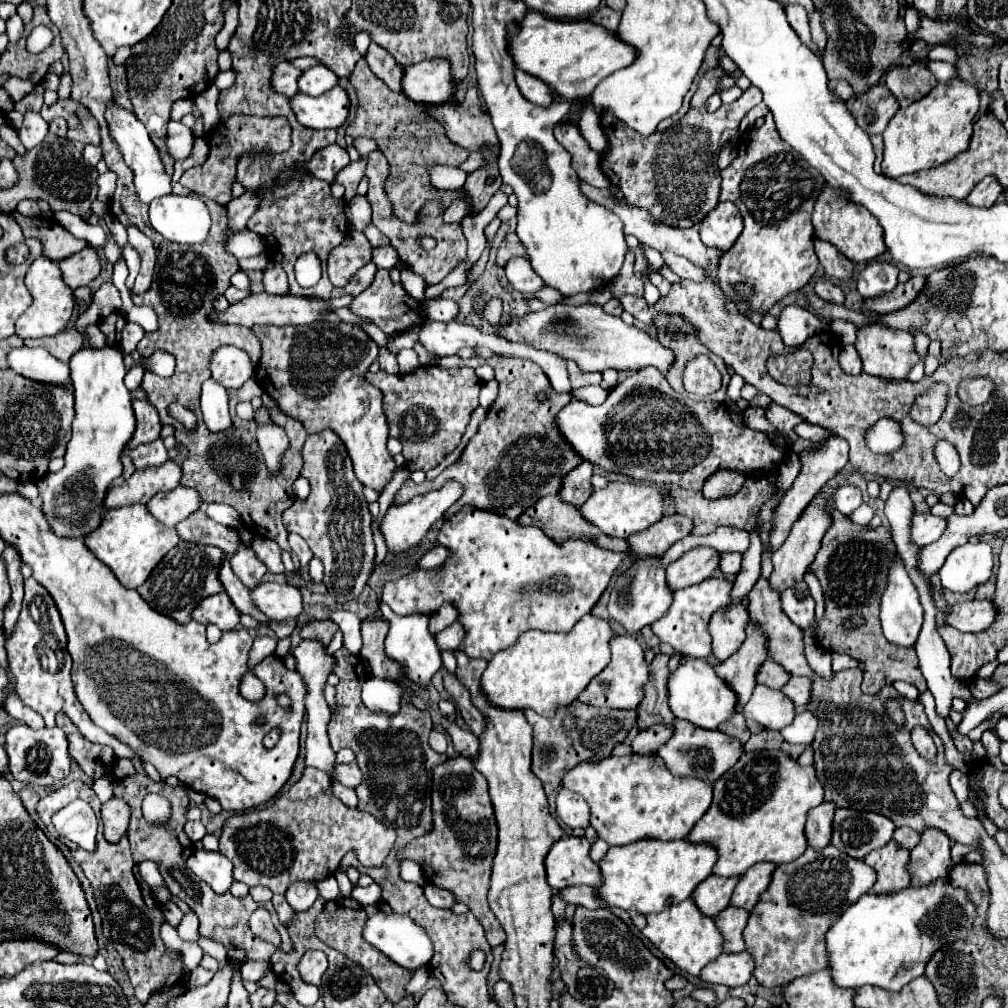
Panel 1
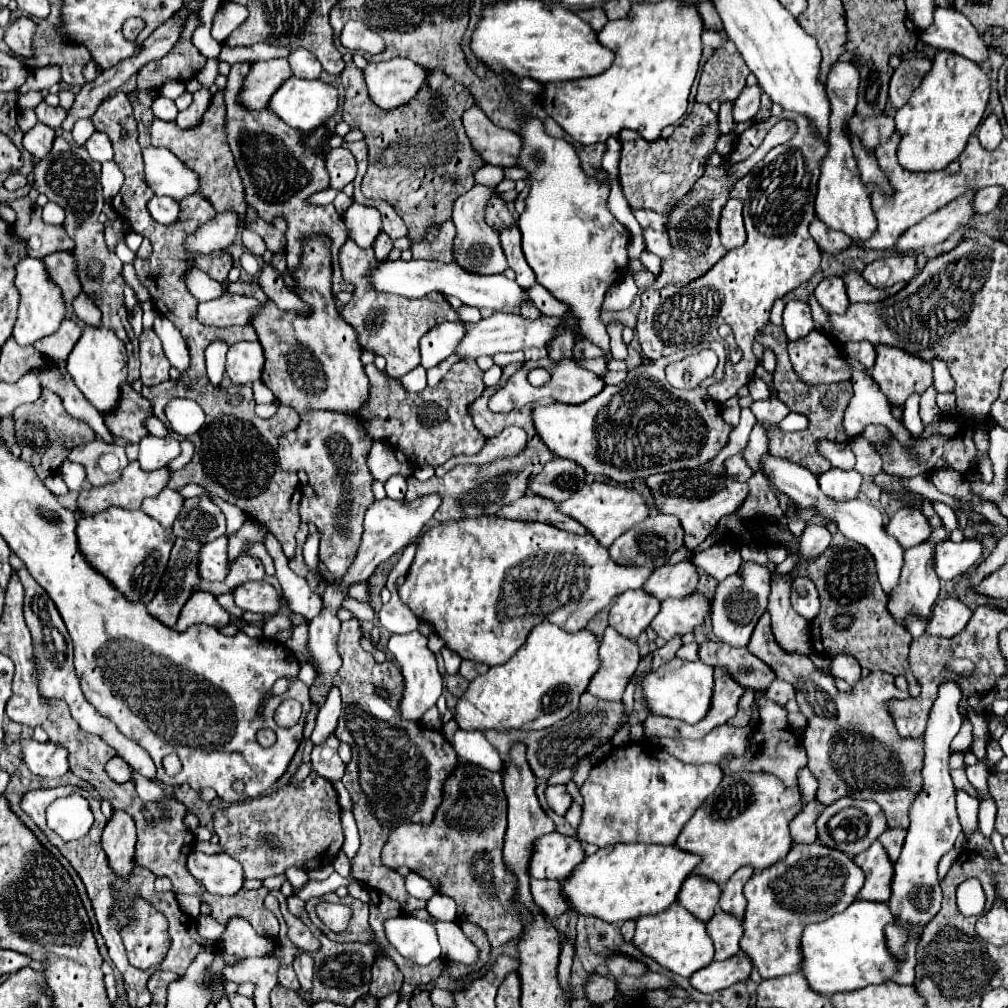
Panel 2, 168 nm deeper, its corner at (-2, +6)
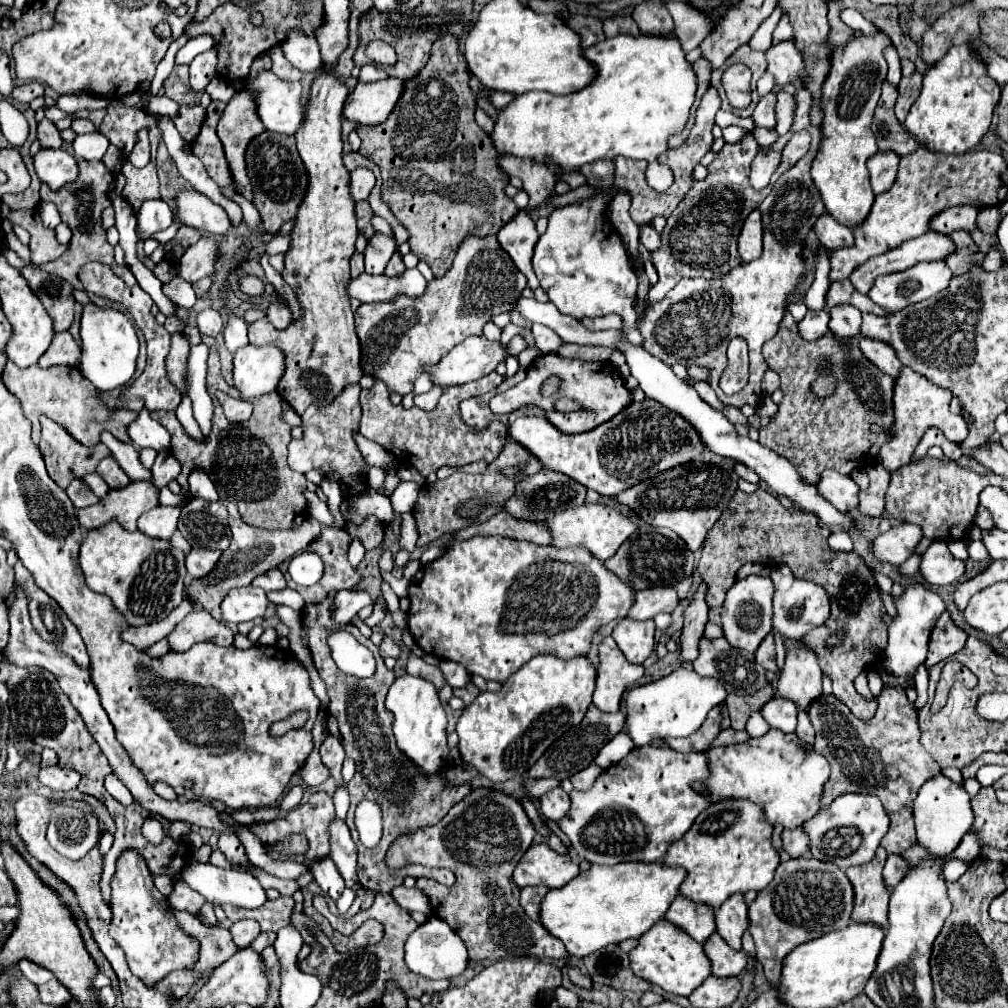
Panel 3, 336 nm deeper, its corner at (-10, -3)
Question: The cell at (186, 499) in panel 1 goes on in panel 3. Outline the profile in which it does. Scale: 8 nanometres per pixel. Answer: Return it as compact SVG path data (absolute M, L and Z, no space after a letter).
M154 507L138 519L138 531L146 533L148 537L168 539L176 531L178 517L178 507Z

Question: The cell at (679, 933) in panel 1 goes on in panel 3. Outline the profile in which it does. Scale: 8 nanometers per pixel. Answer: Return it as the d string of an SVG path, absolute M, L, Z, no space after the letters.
M664 919L638 939L638 945L630 951L630 967L636 977L662 987L666 993L682 997L688 997L710 975L710 961L702 957L702 945Z

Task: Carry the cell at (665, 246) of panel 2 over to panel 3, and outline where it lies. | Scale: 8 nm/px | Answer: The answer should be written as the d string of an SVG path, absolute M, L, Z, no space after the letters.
M652 223L640 225L640 241L642 241L642 245L644 245L648 251L658 249L658 245L660 245L660 235L658 235L658 231L652 227Z

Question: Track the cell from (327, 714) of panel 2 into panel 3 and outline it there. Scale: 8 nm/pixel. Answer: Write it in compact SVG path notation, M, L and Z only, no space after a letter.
M328 735L322 745L320 745L320 755L322 755L322 761L330 767L330 775L335 779L336 786L342 787L346 783L342 779L341 769L342 761L344 761L344 749L340 745L340 741L332 735Z

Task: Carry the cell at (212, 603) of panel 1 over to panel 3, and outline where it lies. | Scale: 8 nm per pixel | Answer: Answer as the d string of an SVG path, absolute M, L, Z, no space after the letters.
M194 609L168 635L170 651L178 651L178 653L184 653L194 643L202 643L202 641L220 647L230 647L234 641L234 633L224 623L210 617L210 613L202 613L200 609Z

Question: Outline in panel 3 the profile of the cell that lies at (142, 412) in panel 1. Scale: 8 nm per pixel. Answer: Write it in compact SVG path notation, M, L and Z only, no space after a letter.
M12 361L6 363L4 367L4 385L8 391L20 401L24 415L32 421L32 441L40 441L40 417L46 415L54 423L62 425L78 443L84 447L94 447L100 443L100 435L104 431L110 431L118 441L130 443L130 437L126 437L126 427L130 421L134 421L134 413L128 409L106 409L96 395L92 395L94 385L76 367L48 367L40 369L38 365L30 369L18 369Z

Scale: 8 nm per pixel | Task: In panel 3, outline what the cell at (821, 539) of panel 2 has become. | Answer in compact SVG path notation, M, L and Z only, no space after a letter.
M834 531L830 535L830 547L832 549L838 549L838 551L852 551L854 545L852 545L852 537L844 531Z

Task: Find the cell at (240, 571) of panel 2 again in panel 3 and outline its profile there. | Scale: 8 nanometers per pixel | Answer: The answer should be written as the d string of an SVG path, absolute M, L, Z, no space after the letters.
M272 569L270 573L264 573L262 577L256 577L256 579L252 581L252 585L256 585L256 587L264 589L266 593L270 593L270 591L280 591L280 589L284 589L284 587L286 587L286 579L284 579L284 575L282 575L280 569Z

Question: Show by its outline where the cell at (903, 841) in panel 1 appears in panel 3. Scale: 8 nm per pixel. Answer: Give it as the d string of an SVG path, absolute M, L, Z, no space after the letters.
M890 855L886 865L884 865L884 881L886 881L886 887L888 891L892 891L902 879L904 879L904 871L906 871L908 863L900 857L900 855Z

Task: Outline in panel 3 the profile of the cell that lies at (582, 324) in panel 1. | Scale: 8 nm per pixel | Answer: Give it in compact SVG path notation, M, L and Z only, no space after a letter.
M484 335L468 337L462 345L456 345L436 365L424 365L422 373L430 375L432 383L448 389L452 385L464 385L494 371L506 357L506 349L498 341L488 341Z

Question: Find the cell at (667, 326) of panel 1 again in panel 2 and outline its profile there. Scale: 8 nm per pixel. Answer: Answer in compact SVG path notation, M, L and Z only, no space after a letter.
M782 112L778 118L788 118L798 126L792 140L772 148L764 156L764 160L758 162L746 176L738 178L730 190L732 198L738 198L744 202L744 224L746 224L746 232L748 232L748 240L744 242L744 246L740 246L736 250L728 250L726 256L720 258L716 262L716 266L706 276L694 280L694 284L666 286L662 290L648 288L646 292L642 292L642 308L638 314L636 330L638 330L640 344L642 344L642 352L650 360L656 360L660 356L668 356L676 350L682 350L684 344L696 344L702 340L710 340L710 336L718 336L716 328L720 324L732 326L736 344L742 348L744 356L736 364L734 372L726 372L718 384L710 386L710 398L716 400L718 404L724 404L726 400L736 396L738 388L750 382L752 372L754 372L754 364L756 364L756 356L752 354L752 340L754 340L754 334L762 326L768 324L772 304L778 298L786 296L790 290L808 282L816 274L816 270L820 268L820 260L822 260L818 244L808 234L808 226L816 218L814 198L816 198L816 190L818 190L820 164L822 164L824 156L828 154L828 148L826 148L826 144L822 144L822 140L816 140L812 136L810 126L806 124L804 116L798 116L798 114L790 116L790 114L792 112Z

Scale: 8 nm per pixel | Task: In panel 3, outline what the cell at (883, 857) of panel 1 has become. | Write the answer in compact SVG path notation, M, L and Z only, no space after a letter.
M878 847L874 859L860 867L848 867L846 875L854 887L854 909L852 921L874 923L882 929L888 927L888 899L890 893L882 879L882 867L886 863L886 851Z

